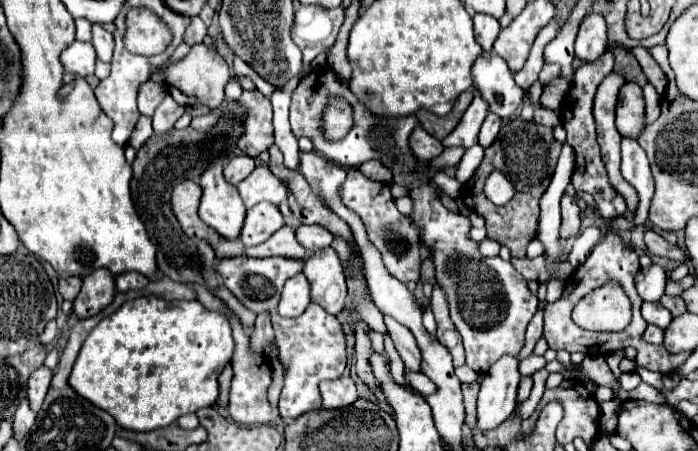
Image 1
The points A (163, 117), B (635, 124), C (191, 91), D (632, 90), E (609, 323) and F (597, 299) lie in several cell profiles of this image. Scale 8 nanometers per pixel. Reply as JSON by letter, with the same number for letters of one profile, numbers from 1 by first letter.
{"A":1,"B":2,"C":3,"D":2,"E":4,"F":4}

